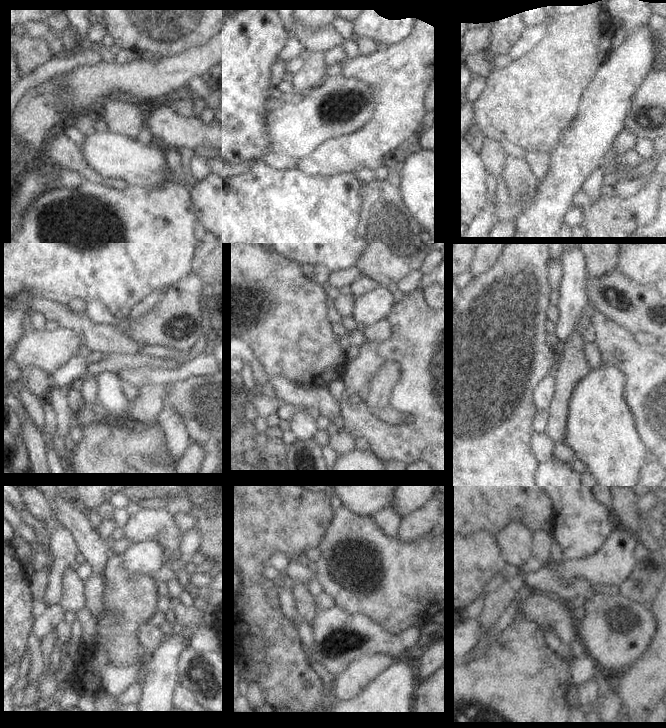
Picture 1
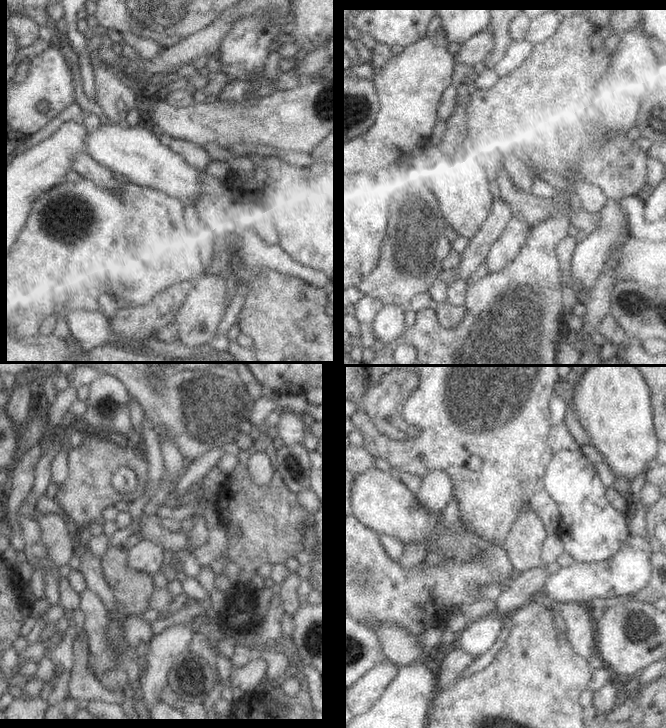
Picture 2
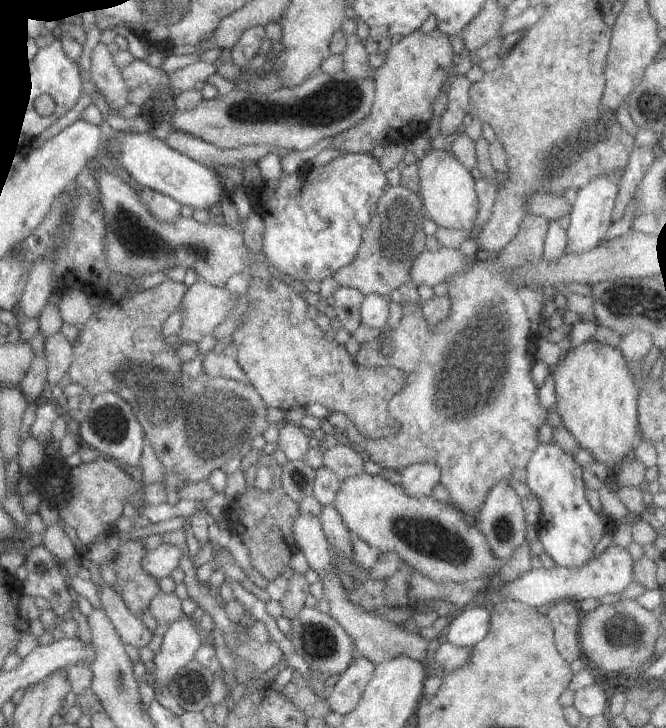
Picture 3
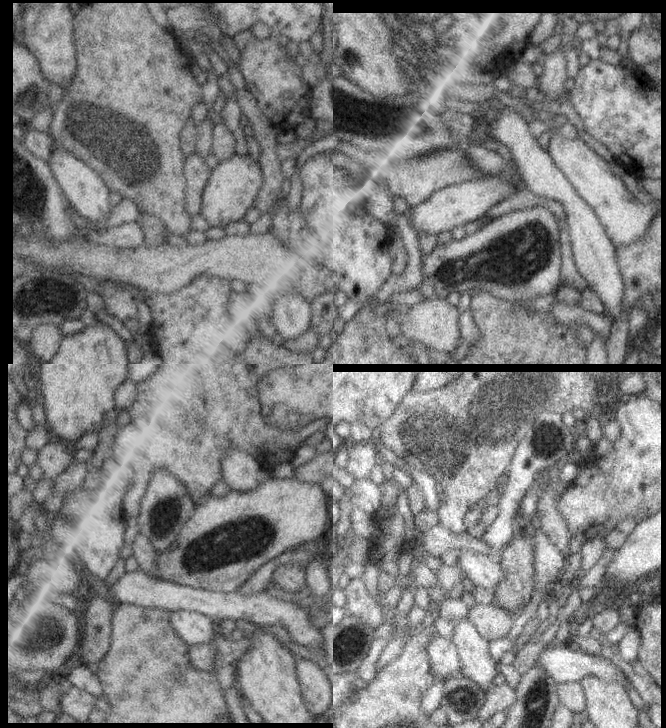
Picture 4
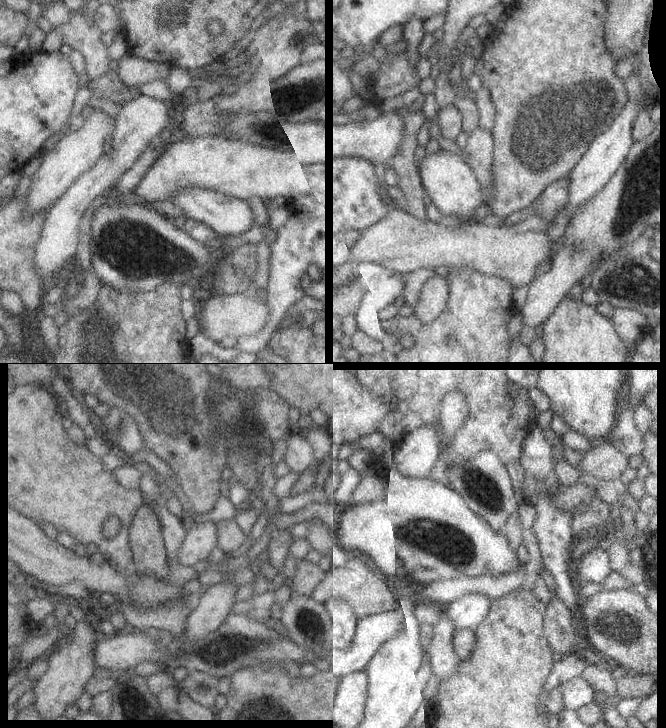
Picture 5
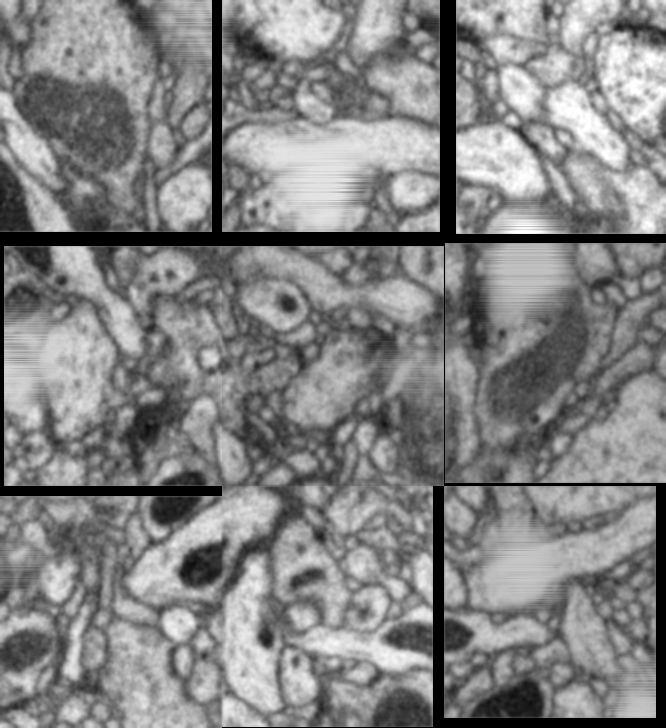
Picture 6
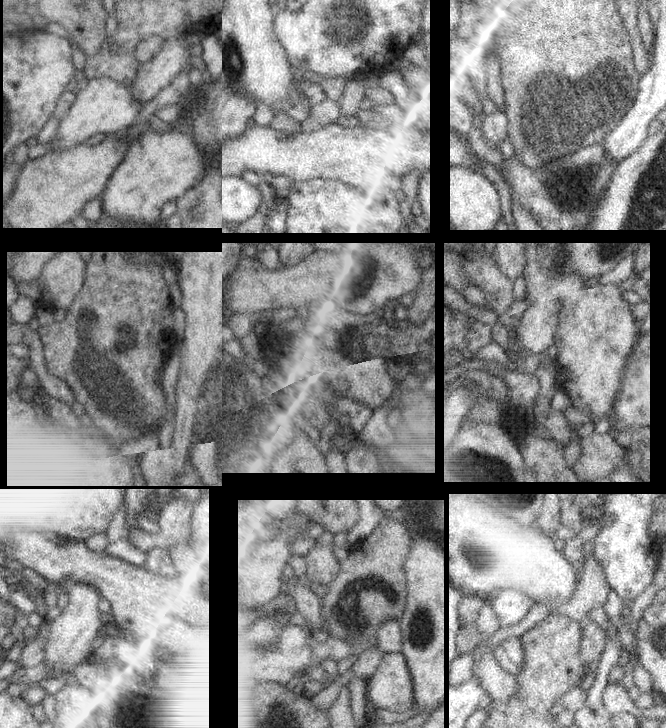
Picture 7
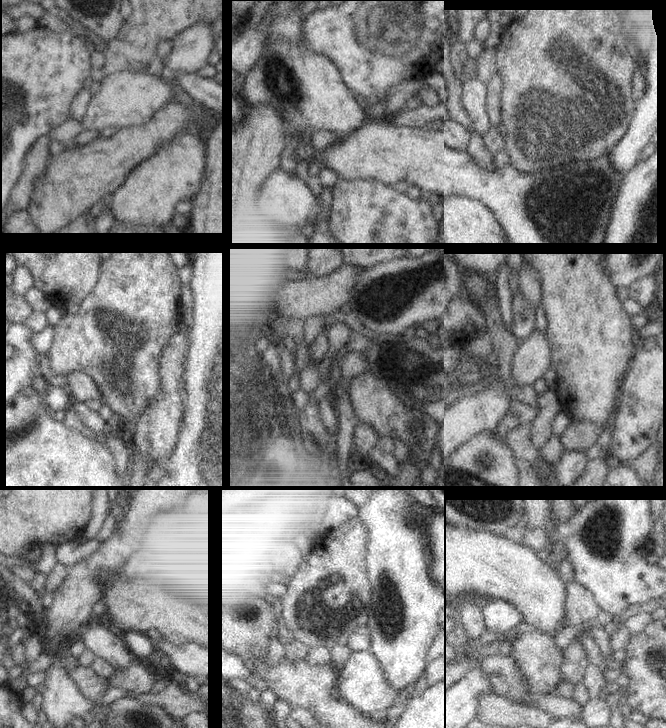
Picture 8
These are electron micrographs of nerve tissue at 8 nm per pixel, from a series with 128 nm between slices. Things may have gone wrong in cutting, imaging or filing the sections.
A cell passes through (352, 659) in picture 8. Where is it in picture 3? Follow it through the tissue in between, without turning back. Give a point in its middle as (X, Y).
(345, 693)

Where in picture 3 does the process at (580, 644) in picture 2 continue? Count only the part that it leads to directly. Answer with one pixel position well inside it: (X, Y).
(563, 616)

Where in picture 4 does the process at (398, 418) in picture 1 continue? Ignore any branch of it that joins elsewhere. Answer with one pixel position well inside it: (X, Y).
(361, 376)

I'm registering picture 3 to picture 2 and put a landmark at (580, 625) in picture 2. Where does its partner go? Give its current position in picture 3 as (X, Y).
(560, 625)

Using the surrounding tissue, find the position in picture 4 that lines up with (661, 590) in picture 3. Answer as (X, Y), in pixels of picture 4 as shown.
(17, 578)

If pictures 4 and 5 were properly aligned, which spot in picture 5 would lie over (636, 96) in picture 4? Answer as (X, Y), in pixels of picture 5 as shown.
(13, 90)

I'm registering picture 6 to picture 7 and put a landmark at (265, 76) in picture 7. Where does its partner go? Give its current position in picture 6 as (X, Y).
(364, 66)

